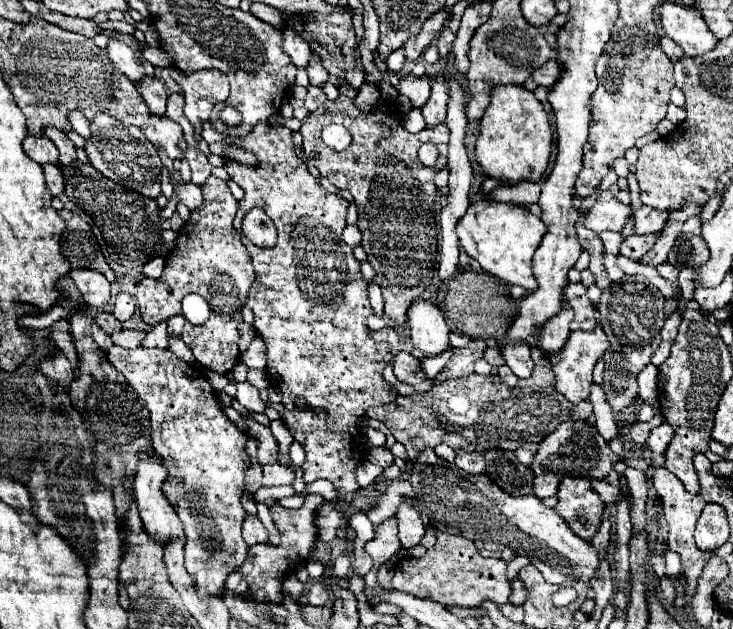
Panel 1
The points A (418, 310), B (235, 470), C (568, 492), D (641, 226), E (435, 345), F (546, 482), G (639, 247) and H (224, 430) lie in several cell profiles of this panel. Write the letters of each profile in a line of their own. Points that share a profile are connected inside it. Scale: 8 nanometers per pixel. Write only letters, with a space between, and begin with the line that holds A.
A E
B H
C
D
F
G

